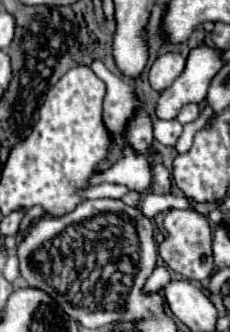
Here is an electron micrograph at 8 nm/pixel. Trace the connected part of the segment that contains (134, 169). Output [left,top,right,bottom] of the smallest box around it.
[87,147,151,193]

